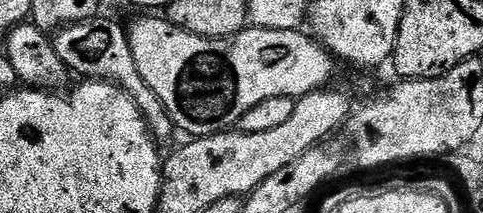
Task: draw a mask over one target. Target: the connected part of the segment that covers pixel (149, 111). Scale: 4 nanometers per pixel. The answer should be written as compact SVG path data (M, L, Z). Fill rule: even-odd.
M102 18L85 19L79 23L72 23L69 27L61 28L52 39L56 53L60 53L60 61L64 61L66 68L73 74L75 71L76 74L82 75L78 77L104 79L108 83L124 88L142 110L142 115L150 124L155 140L163 141L162 139L168 138L170 131L172 132L170 115L162 108L162 102L156 97L156 93L152 93L152 89L146 84L144 77L140 77L136 69L127 28L123 24L121 27L114 19Z

